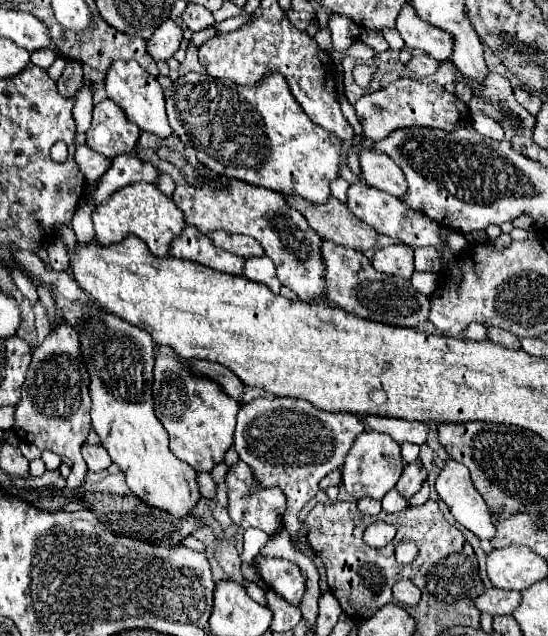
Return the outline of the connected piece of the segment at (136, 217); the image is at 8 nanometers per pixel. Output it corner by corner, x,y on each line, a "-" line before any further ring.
136,182
130,184
118,192
114,192
102,206
94,208
94,230
96,230
96,242
102,246
122,242
126,234
134,234
146,242
152,254
158,258
168,254
170,242
174,236
178,236
184,230
184,214
178,210
178,206
172,202
172,198
164,196
156,184
148,182

